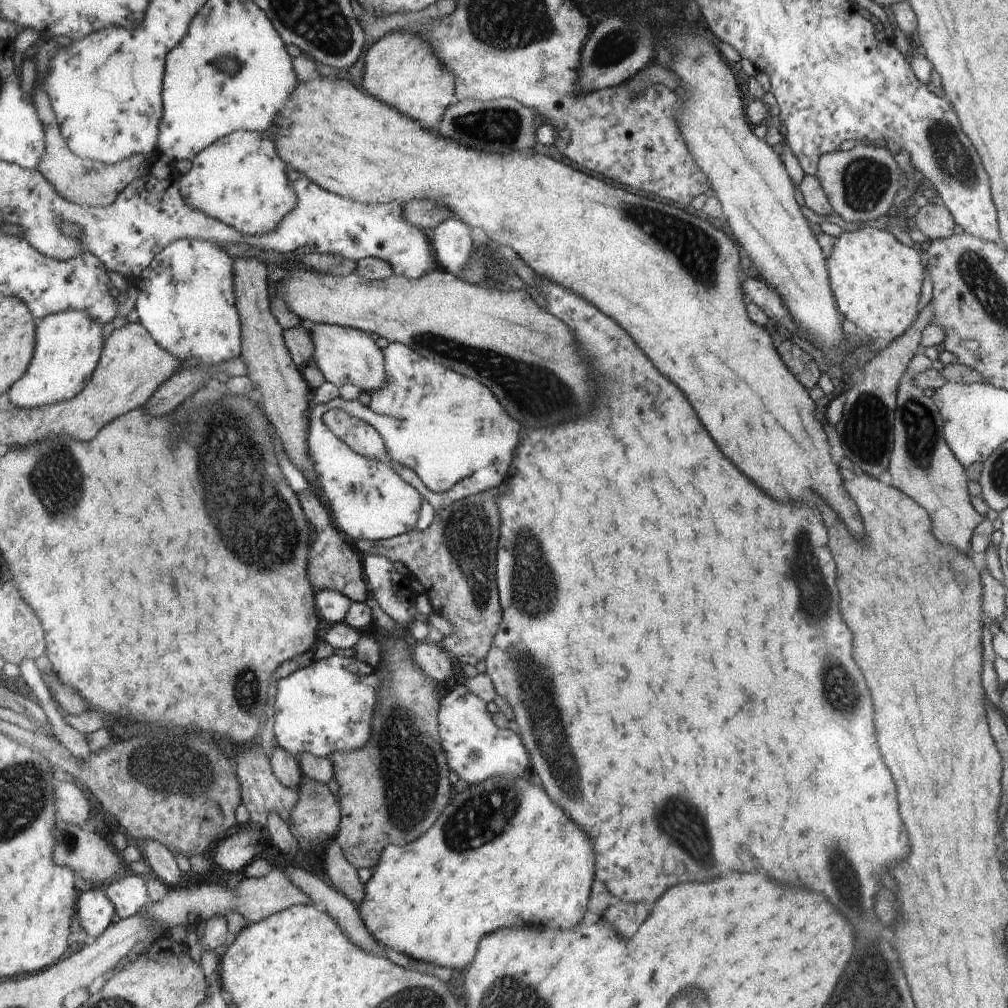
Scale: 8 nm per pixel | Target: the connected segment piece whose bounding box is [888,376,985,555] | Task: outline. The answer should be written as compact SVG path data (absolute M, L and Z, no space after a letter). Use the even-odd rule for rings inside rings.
M906 376L899 382L897 388L897 405L894 421L894 438L892 454L889 460L890 478L893 486L921 506L931 518L931 529L935 537L943 543L955 546L959 551L968 555L971 551L970 537L974 529L985 519L970 503L967 489L968 478L965 468L956 460L943 437L943 420L932 397L924 395L924 391Z

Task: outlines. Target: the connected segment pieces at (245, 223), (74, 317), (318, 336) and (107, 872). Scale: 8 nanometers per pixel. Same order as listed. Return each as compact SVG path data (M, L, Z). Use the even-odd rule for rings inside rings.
M236 131L196 154L190 171L185 175L176 173L174 182L190 208L223 222L241 235L259 237L275 231L297 203L294 182L286 175L288 166L277 150L268 132Z
M66 311L41 318L39 326L35 326L35 345L32 360L20 377L8 391L10 402L18 409L35 409L54 403L64 402L80 394L88 384L89 378L96 370L105 343L103 326L99 325L82 311Z
M328 323L310 324L309 327L313 343L310 362L322 373L326 382L332 382L336 388L344 385L357 386L367 393L378 391L387 385L383 354L381 348L370 338L370 334Z
M60 819L55 824L56 826L53 830L55 845L53 855L51 856L55 865L68 867L74 874L78 872L80 878L90 880L95 885L110 883L117 874L127 869L128 864L123 860L121 852L118 852L113 847L110 840L104 840L96 833L68 824Z

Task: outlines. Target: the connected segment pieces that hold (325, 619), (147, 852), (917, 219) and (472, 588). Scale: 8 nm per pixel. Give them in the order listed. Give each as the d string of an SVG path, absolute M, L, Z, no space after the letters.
M322 589L315 593L315 608L324 626L344 623L352 603L347 596L334 589Z
M146 840L139 845L142 856L152 867L153 874L170 887L176 886L182 880L181 870L174 855L158 841Z
M939 201L912 210L910 221L912 226L925 234L929 241L954 235L954 226L956 226L949 210Z
M502 483L496 489L490 489L469 497L460 499L438 511L433 521L424 529L396 535L391 539L379 541L356 540L343 533L343 539L364 555L380 555L392 562L402 562L415 579L424 587L425 593L434 607L434 612L448 619L455 626L455 633L444 637L439 643L461 665L474 666L484 660L490 650L494 635L498 632L503 610L499 601L497 589L495 556L498 546L498 526L500 526L500 511L497 497L506 494L508 486Z

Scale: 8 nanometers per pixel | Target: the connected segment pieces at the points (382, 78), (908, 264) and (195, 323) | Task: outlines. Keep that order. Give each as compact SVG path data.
M392 31L385 34L366 52L364 64L366 65L364 79L362 80L364 92L394 107L401 114L408 115L413 121L418 121L430 132L440 122L444 111L450 105L456 104L459 101L455 95L453 74L440 62L433 48L424 39L417 37L414 33Z
M866 227L849 233L843 231L843 233L836 238L830 258L827 259L830 288L833 292L838 310L845 319L850 320L852 324L856 324L862 335L870 336L874 342L889 344L910 328L910 325L915 321L915 318L919 313L918 302L920 302L920 288L922 288L922 280L924 279L925 270L923 259L924 257L919 247L911 248L910 246L900 243L890 230L887 230L884 227L878 229Z
M183 238L165 246L138 275L136 312L156 344L182 364L188 358L198 358L200 364L218 365L241 354L242 327L233 284L233 258L226 251L212 241Z

